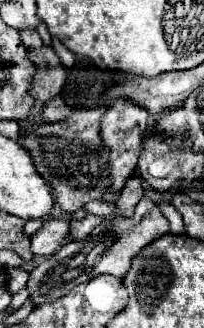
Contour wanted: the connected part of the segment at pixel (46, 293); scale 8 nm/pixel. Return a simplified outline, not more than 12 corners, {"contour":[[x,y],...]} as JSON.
{"contour":[[141,199],[47,257],[27,283],[35,305],[109,273],[169,233]]}

